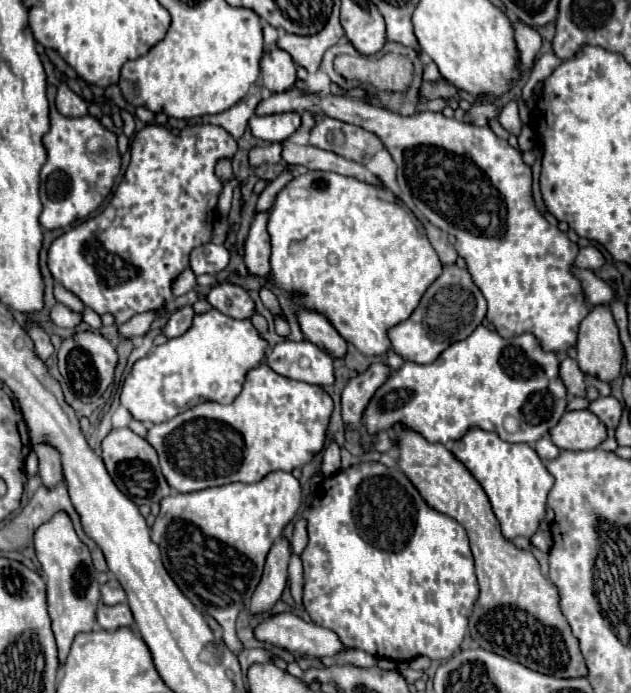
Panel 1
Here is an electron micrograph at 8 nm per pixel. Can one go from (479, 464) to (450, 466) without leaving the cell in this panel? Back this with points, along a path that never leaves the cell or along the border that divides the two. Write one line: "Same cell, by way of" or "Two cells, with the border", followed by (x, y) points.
Two cells, with the border (451, 451), (453, 456), (471, 472), (473, 478), (479, 482), (485, 494), (489, 497), (492, 511), (499, 521), (503, 536), (507, 539)

